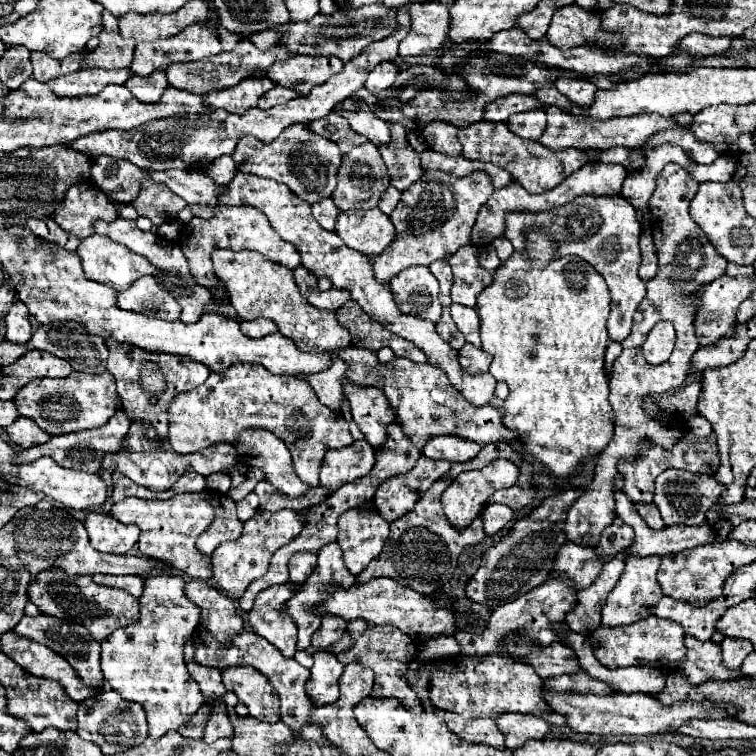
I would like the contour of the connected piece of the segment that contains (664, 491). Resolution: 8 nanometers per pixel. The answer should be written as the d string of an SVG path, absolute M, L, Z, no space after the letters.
M667 469L655 481L655 505L661 511L665 525L703 525L707 523L707 511L717 503L723 493L723 485L713 475L699 475L683 469Z

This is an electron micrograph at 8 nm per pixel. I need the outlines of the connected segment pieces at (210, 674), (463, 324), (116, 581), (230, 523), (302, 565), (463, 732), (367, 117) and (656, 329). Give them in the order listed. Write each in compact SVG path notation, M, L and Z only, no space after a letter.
M193 639L185 643L185 665L187 671L193 675L193 679L201 685L201 693L205 697L217 697L225 695L227 689L221 681L221 671L219 667L205 667L205 665L195 665L195 655L193 655Z
M453 303L451 305L451 317L453 321L457 323L457 327L461 329L461 333L465 335L467 343L473 343L475 347L481 347L481 337L479 337L479 315L475 309L471 307L465 307L465 305L459 305L459 303Z
M97 573L97 575L91 575L91 577L99 585L121 587L135 597L141 597L141 593L143 593L143 579L139 575L103 575L103 573Z
M223 497L223 511L217 511L213 523L197 539L197 549L205 555L211 555L217 545L233 541L241 535L243 523L235 515L235 503L229 497Z
M299 553L291 557L289 561L289 573L291 573L291 583L293 585L303 585L307 577L315 571L317 567L317 555L313 553Z
M497 717L455 719L455 721L451 721L451 731L471 743L487 743L497 749L505 747L503 733L497 727Z
M359 109L359 113L349 113L345 117L351 129L355 129L357 133L363 133L373 145L381 147L391 143L391 123L379 121L379 117L371 113L371 109Z
M660 321L651 329L642 346L643 355L651 365L660 365L669 359L676 341L674 326Z

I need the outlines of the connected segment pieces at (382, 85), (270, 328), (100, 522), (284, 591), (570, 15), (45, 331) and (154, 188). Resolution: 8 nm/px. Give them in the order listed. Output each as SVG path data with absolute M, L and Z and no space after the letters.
M383 61L383 63L379 63L379 65L369 73L369 79L367 79L365 87L371 89L371 93L379 93L379 91L383 91L383 89L387 89L387 87L393 85L393 81L395 81L395 77L397 77L399 71L401 71L401 69L399 69L397 63L393 63L393 61Z
M259 317L259 319L253 319L253 321L241 321L241 331L243 331L247 337L259 339L259 337L265 337L265 335L269 335L269 333L275 333L275 331L277 331L277 325L275 325L275 321L271 321L271 319Z
M87 511L85 527L91 539L91 545L103 553L119 553L125 555L133 549L139 539L137 525L123 525L109 513Z
M281 583L263 589L257 595L253 609L249 611L249 623L255 633L259 633L277 649L281 649L285 657L293 657L293 653L297 651L297 627L293 619L283 611L283 603L291 595L291 583Z
M577 5L557 9L547 31L547 39L559 49L571 49L583 45L583 37L591 37L591 41L599 37L599 17Z
M55 321L55 323L41 325L41 327L33 333L33 337L27 341L27 349L29 349L29 351L39 349L39 351L53 353L55 357L61 357L61 359L69 361L75 371L85 371L85 373L103 373L103 371L107 371L109 347L105 345L103 337L89 335L89 333L83 331L81 325L77 325L75 321Z
M145 179L139 195L133 201L133 207L141 217L151 219L153 225L161 225L173 221L177 213L187 207L187 203L169 187Z

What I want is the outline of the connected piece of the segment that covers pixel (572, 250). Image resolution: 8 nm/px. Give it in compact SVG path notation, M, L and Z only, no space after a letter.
M577 197L575 201L551 209L547 213L539 213L537 223L507 223L505 237L511 241L513 235L523 237L527 229L537 229L547 233L555 243L555 253L577 255L593 265L597 273L603 275L611 293L611 313L607 321L609 337L613 341L623 341L631 333L633 313L639 311L639 303L645 299L645 283L639 279L637 269L641 263L641 223L637 221L635 207L619 197L607 197L603 201L595 201L595 197Z

